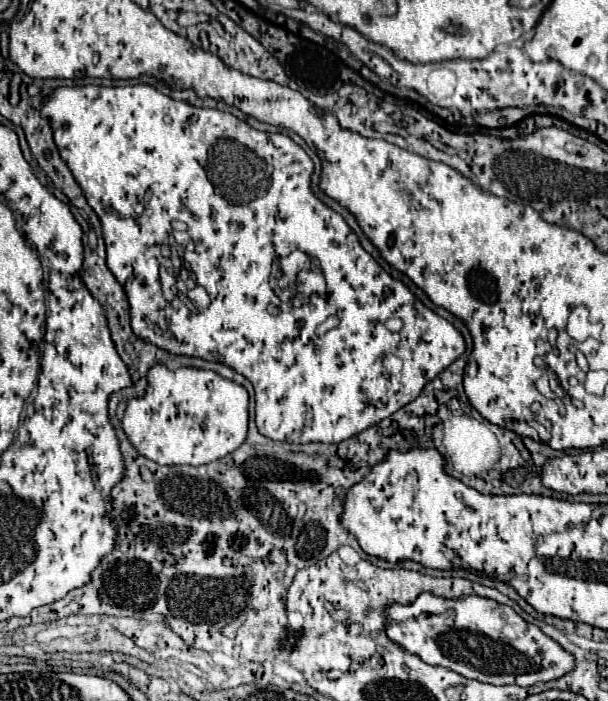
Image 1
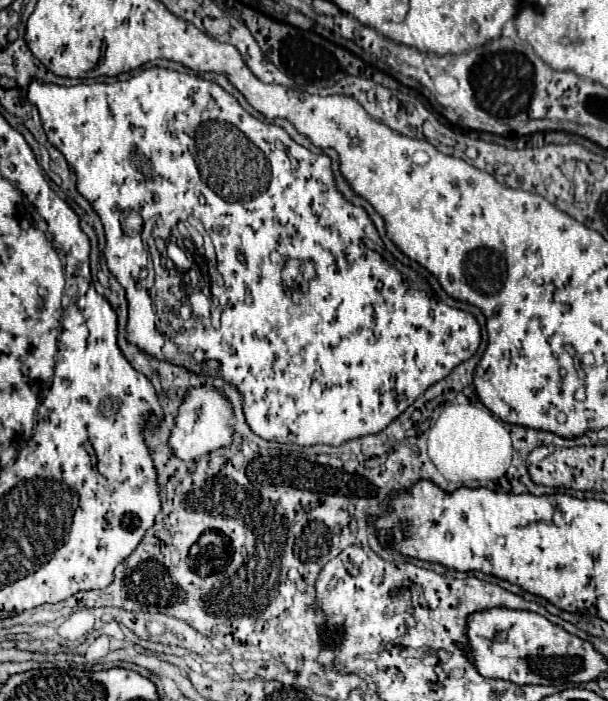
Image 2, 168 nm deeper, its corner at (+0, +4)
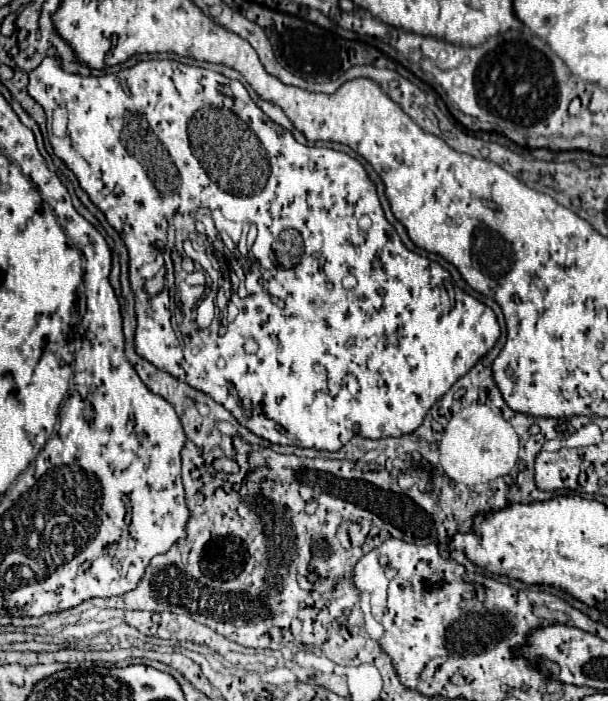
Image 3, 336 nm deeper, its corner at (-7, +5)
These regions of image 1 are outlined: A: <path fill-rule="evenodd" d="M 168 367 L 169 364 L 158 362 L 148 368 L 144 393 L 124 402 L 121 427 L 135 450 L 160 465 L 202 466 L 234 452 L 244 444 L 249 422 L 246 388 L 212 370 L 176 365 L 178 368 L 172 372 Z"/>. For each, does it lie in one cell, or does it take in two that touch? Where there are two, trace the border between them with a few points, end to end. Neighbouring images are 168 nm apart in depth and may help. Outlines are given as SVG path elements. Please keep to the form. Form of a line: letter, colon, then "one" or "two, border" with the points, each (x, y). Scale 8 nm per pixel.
A: one

